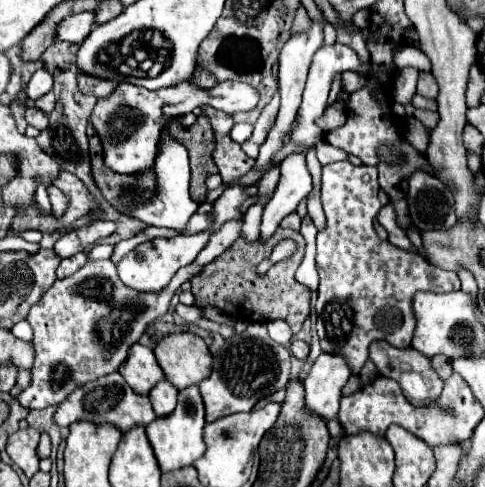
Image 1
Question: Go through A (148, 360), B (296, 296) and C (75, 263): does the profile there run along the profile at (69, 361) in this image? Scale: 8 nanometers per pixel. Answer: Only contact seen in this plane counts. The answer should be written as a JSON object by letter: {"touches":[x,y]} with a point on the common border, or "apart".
{"A":{"touches":[127,355]},"B":{"touches":[215,257]},"C":{"touches":[74,272]}}

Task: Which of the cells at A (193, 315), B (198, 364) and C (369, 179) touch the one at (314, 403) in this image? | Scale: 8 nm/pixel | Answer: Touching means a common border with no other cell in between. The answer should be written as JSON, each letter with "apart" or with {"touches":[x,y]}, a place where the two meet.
{"A":"apart","B":"apart","C":{"touches":[342,357]}}

